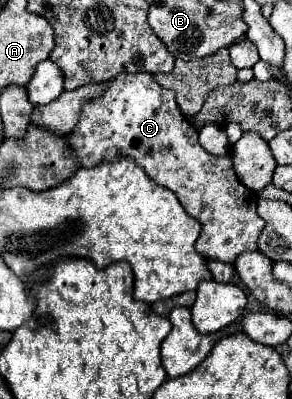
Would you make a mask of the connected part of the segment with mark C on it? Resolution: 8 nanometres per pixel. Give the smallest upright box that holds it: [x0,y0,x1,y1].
[67,73,265,263]

